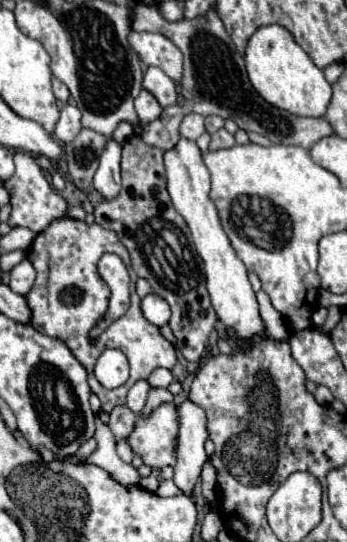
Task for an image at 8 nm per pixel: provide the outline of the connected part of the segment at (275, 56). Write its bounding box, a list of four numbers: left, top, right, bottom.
[245,25,331,117]

